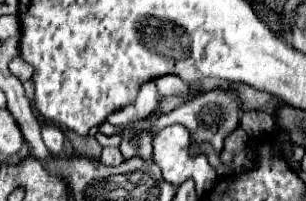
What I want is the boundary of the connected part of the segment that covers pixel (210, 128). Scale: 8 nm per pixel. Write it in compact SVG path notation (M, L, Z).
M214 90L214 92L206 92L202 96L196 96L194 100L182 104L180 108L160 116L160 120L164 122L162 126L166 124L174 124L174 122L182 122L186 124L190 130L192 130L192 142L210 142L216 150L216 154L220 156L222 148L224 148L224 138L238 126L240 122L240 116L238 116L238 100L234 98L234 92L230 90Z

